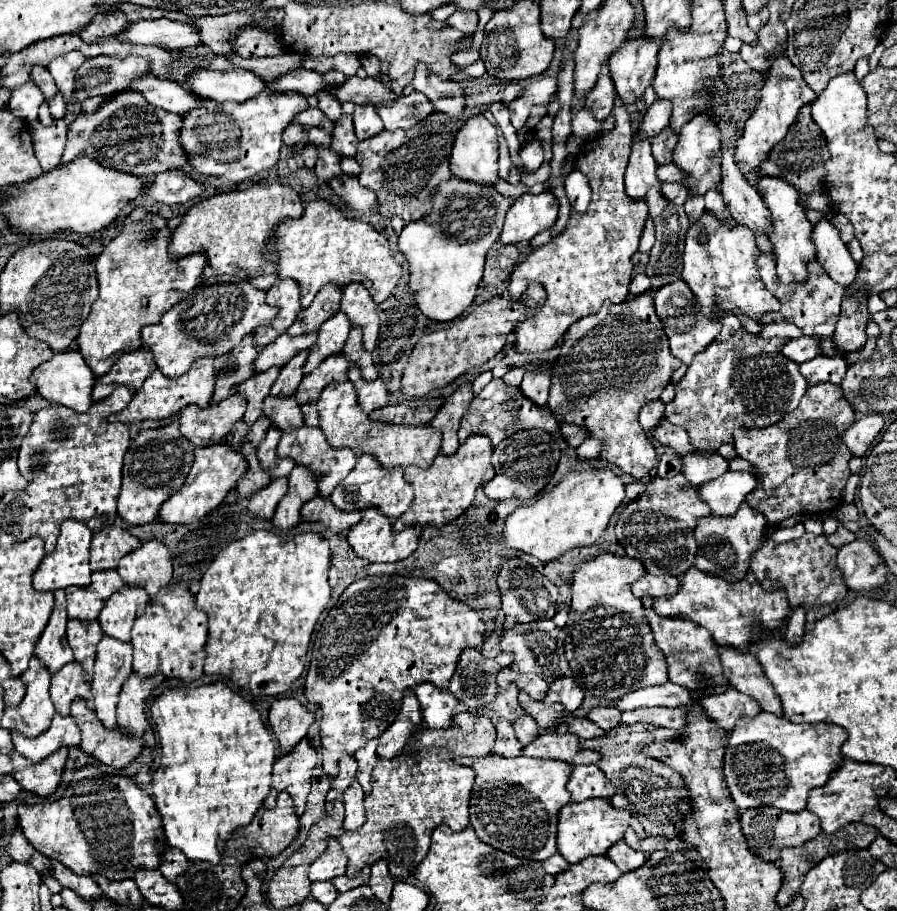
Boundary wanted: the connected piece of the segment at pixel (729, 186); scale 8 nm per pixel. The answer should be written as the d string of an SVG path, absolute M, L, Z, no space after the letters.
M722 146L722 182L720 192L726 200L726 206L732 218L738 224L748 226L750 230L760 230L764 234L770 232L770 212L766 212L764 200L758 196L758 190L750 186L742 172L738 172L734 150Z

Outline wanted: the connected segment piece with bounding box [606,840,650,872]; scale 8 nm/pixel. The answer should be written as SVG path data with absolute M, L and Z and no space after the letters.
M618 842L614 846L610 846L610 852L606 854L622 872L630 872L638 866L642 866L646 860L648 860L648 852L640 852L640 850L634 850L630 848L626 842Z

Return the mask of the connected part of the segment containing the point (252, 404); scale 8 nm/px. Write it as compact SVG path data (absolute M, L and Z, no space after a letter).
M270 368L262 374L254 374L250 380L240 384L238 392L244 394L246 400L248 400L248 408L246 408L246 414L244 414L246 424L252 424L254 420L258 420L262 416L262 400L268 396L278 374L280 374L280 368Z

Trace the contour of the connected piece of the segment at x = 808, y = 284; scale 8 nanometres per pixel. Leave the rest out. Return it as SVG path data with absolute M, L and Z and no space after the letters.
M760 252L758 254L758 272L766 288L780 300L780 310L778 312L768 312L758 320L760 324L770 324L770 322L792 322L796 324L804 334L818 338L820 342L820 354L822 356L844 356L842 350L836 348L834 344L834 328L840 316L840 302L844 296L844 286L830 280L826 270L818 262L808 264L808 280L804 282L792 282L792 284L782 284L776 276L776 264L770 252Z

